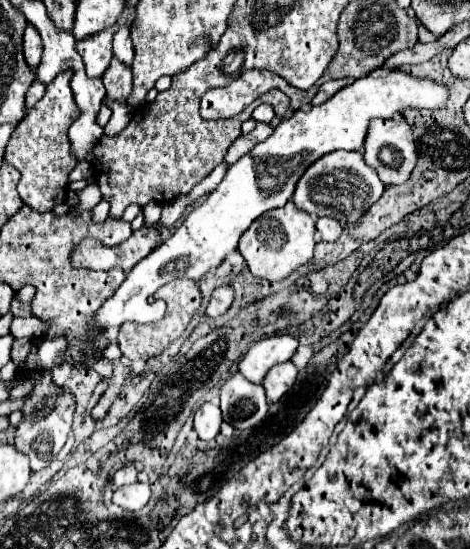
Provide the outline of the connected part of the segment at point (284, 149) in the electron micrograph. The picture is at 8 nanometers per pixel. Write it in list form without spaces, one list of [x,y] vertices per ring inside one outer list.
[[[395,69],[389,71],[387,77],[365,75],[337,91],[327,103],[311,107],[309,111],[295,111],[291,119],[285,119],[275,127],[269,139],[255,145],[227,169],[217,189],[211,191],[211,195],[189,213],[183,225],[127,273],[127,279],[97,309],[97,313],[91,317],[91,323],[101,327],[101,331],[109,331],[111,327],[119,327],[127,321],[143,325],[161,321],[165,311],[157,311],[153,303],[149,303],[149,297],[171,279],[197,277],[199,281],[203,275],[213,273],[225,261],[225,257],[237,249],[239,237],[259,215],[283,207],[293,197],[295,185],[309,165],[337,149],[363,149],[369,123],[375,117],[393,119],[407,109],[435,111],[445,107],[447,99],[449,87],[445,83]]]

